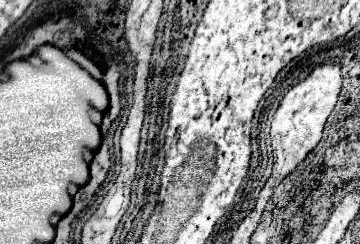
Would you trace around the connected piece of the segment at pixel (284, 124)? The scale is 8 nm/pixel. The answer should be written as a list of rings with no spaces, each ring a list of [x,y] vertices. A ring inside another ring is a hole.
[[[326,64],[326,66],[318,66],[314,68],[308,78],[304,78],[302,82],[298,82],[278,104],[272,122],[270,122],[270,146],[272,146],[272,156],[274,156],[274,166],[272,166],[272,176],[268,178],[264,190],[260,192],[260,202],[254,210],[254,216],[260,222],[260,216],[266,208],[266,202],[270,200],[274,186],[280,184],[284,180],[284,176],[288,176],[300,162],[304,162],[304,158],[316,148],[316,144],[322,138],[322,130],[324,130],[324,122],[330,116],[330,112],[336,106],[338,94],[340,94],[340,86],[342,86],[342,74],[340,74],[340,66],[336,64]]]

